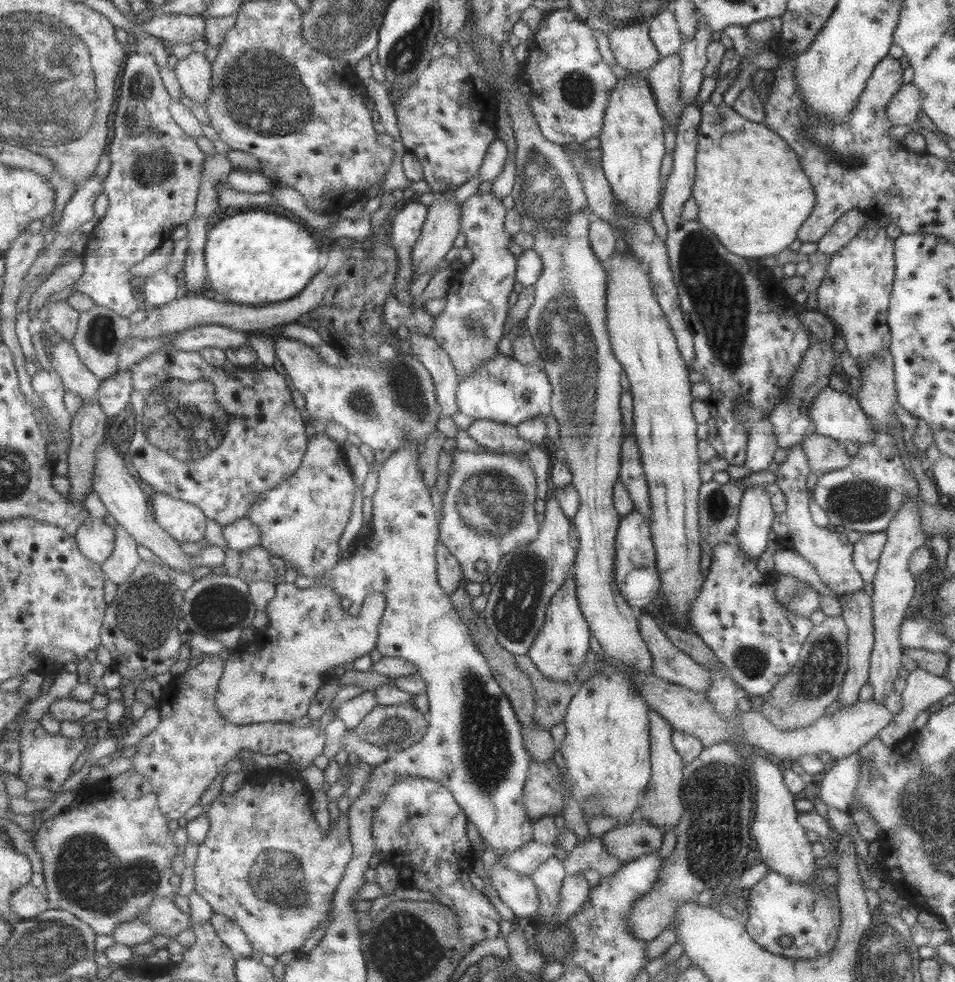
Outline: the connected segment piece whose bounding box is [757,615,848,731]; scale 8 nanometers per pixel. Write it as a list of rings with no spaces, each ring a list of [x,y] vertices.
[[[840,615],[825,616],[820,624],[812,625],[800,646],[797,662],[772,689],[763,696],[759,711],[776,729],[795,730],[807,726],[823,715],[838,696],[847,670],[847,627]]]

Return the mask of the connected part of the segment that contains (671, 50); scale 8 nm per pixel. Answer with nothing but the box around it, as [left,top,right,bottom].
[647,7,683,56]

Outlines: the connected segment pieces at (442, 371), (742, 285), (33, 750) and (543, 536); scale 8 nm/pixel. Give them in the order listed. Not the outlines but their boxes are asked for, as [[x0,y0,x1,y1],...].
[[405,334,460,417],[659,105,810,467],[16,721,88,790],[483,497,578,654]]

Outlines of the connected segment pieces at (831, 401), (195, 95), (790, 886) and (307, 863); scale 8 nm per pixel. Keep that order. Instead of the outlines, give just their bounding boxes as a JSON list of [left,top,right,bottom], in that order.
[[807,386,874,446],[175,52,214,106],[743,861,841,959],[194,770,354,957]]

